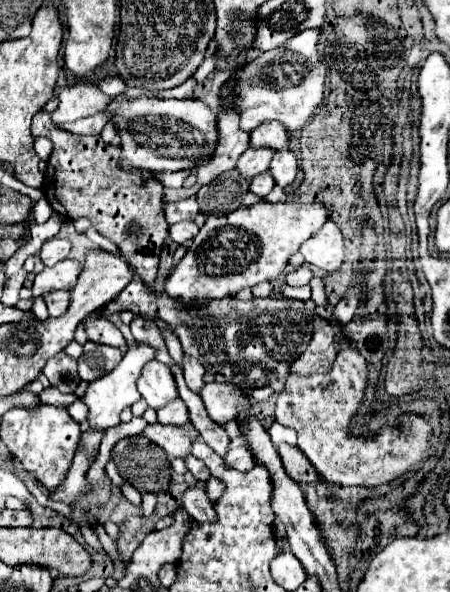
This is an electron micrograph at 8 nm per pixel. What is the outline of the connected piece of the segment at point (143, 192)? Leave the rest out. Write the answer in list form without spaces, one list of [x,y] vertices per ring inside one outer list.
[[[39,111],[33,117],[31,131],[35,137],[43,135],[53,141],[53,153],[45,171],[45,197],[51,207],[69,219],[87,217],[93,227],[107,239],[115,241],[129,265],[143,283],[153,285],[159,265],[159,251],[167,239],[167,221],[163,213],[163,185],[149,177],[143,183],[143,173],[133,171],[125,173],[119,167],[121,149],[103,143],[99,135],[81,137],[57,129],[51,121],[51,115]]]

